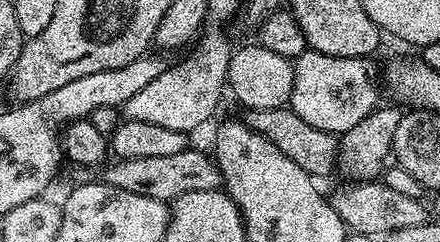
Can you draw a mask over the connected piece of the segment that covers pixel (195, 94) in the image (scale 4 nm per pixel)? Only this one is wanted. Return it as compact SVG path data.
M210 29L202 32L198 43L199 52L196 55L181 60L173 67L168 66L161 77L153 77L145 89L129 97L129 101L121 108L122 114L133 121L149 121L149 125L162 125L164 129L194 133L218 109L223 91L225 95L233 50L233 44L221 32Z

